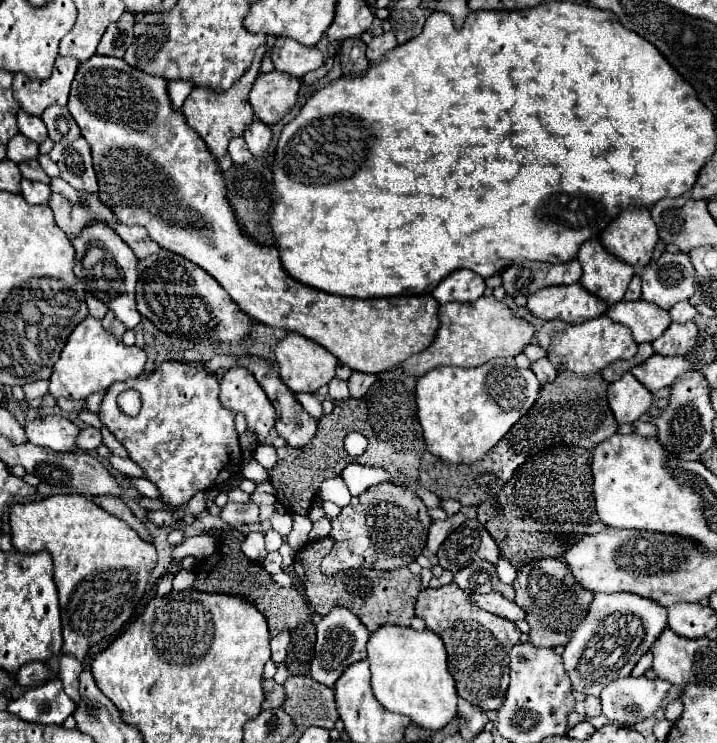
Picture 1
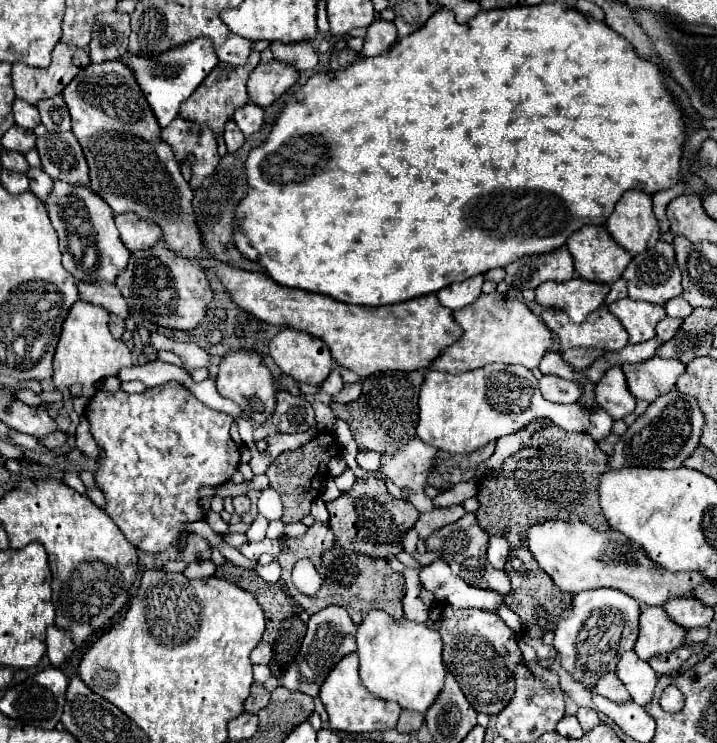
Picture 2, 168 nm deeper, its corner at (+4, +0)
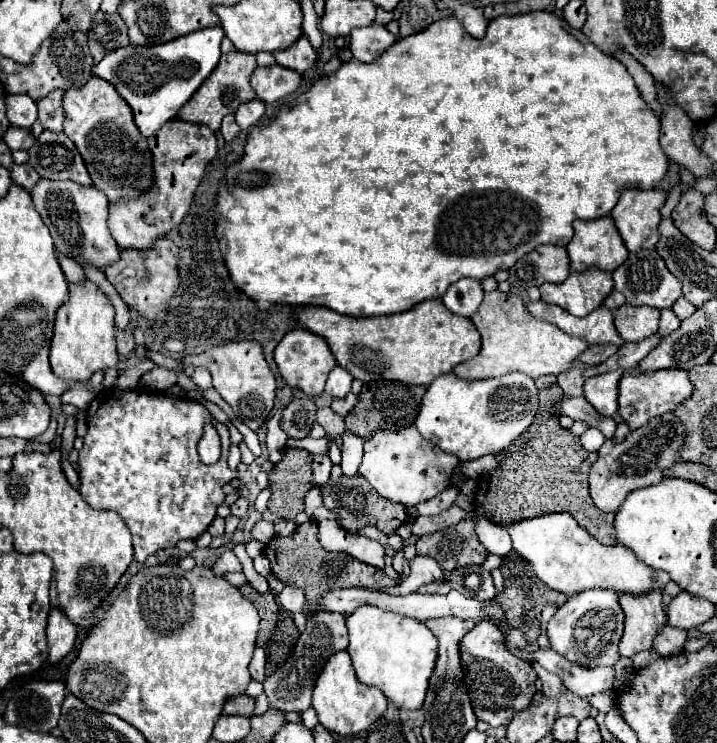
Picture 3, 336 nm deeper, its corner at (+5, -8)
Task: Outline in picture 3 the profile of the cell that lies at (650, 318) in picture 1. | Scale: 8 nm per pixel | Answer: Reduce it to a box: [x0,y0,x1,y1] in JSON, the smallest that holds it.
[615,305,659,343]

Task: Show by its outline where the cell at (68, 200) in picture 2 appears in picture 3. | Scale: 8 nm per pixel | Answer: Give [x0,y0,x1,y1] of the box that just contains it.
[31,179,121,271]

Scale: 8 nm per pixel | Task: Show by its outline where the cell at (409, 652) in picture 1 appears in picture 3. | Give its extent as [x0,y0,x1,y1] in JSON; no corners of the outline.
[347,605,437,709]

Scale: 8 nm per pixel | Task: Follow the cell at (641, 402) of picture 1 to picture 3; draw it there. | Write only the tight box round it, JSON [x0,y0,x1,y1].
[585,371,623,417]

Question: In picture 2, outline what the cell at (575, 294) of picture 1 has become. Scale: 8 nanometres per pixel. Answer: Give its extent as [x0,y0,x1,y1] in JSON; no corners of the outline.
[536,277,610,323]

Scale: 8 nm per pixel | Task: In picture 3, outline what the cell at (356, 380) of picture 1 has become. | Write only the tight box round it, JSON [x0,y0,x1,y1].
[331,393,357,415]

